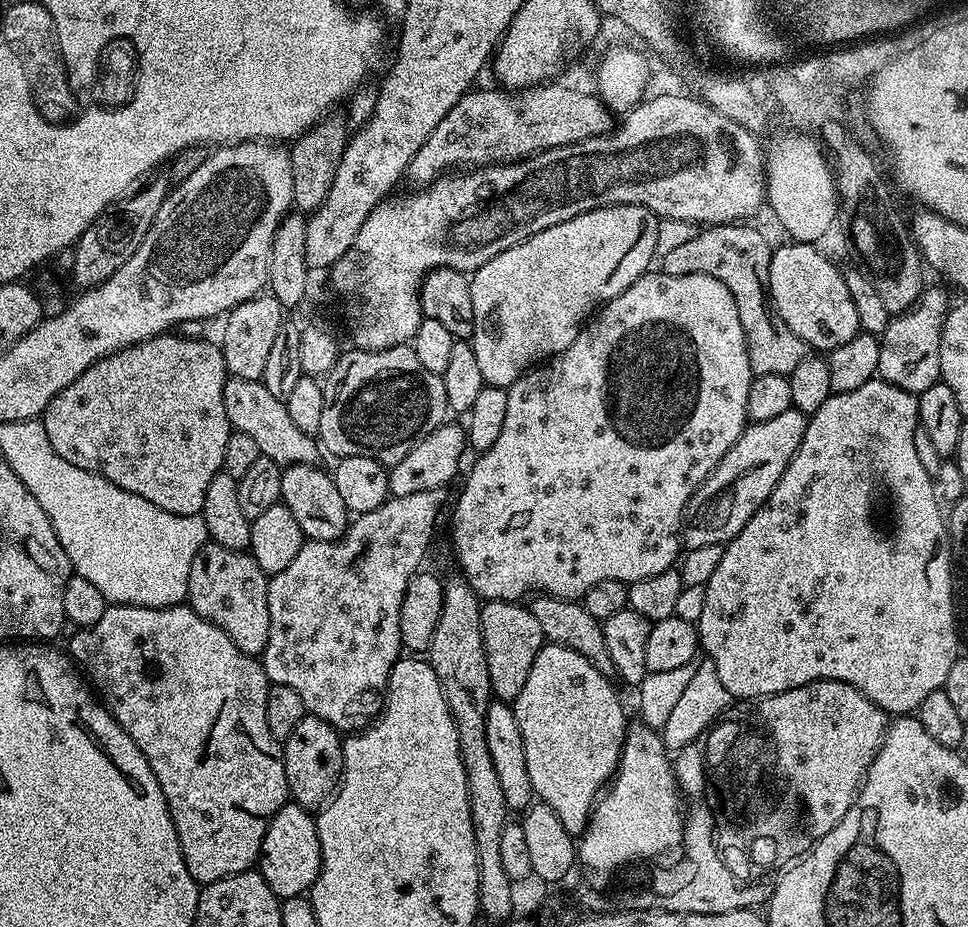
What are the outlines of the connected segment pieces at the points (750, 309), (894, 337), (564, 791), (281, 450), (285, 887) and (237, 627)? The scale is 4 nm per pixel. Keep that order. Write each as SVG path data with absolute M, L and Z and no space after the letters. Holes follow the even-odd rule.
M737 222L701 227L694 234L694 238L674 250L669 250L662 257L662 271L675 276L706 274L710 278L718 278L726 286L726 290L730 290L738 306L738 318L742 322L753 373L756 376L787 376L794 370L794 366L798 366L798 362L802 362L804 356L809 355L810 349L776 314L767 285L774 248L773 245L768 245L767 238L758 229L751 228L752 226L748 222Z
M925 287L924 293L909 312L901 312L889 319L883 336L879 337L879 379L890 382L907 392L922 393L941 383L940 328L948 313L950 299L940 288Z
M548 642L530 666L522 694L511 701L522 730L532 791L539 803L558 814L573 838L588 825L598 797L616 775L624 749L624 704L612 682L578 650Z
M233 378L224 381L224 405L226 418L232 423L233 429L242 434L250 434L258 446L261 456L270 458L276 464L315 465L319 456L322 456L316 436L306 434L294 426L290 419L290 410L286 410L283 400L274 398L270 390L260 380L244 381ZM317 448L317 449L316 449Z
M295 802L284 804L268 823L262 838L258 871L278 897L303 896L320 873L320 843L313 813Z
M211 542L203 544L190 562L189 608L206 618L236 643L248 656L259 657L270 638L268 581L251 551L226 550Z

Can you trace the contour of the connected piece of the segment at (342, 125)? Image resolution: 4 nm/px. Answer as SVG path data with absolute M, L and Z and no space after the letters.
M336 115L325 116L291 145L288 157L292 171L292 202L293 207L301 213L315 212L326 200L326 194L330 194L330 186L334 184L338 162L342 162L342 154L350 139L350 127L343 115Z

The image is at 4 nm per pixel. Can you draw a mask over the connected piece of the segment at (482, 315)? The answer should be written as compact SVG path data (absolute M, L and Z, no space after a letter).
M611 204L608 208L595 208L502 250L502 254L490 258L490 262L471 273L474 330L470 343L478 357L485 385L508 389L528 369L551 360L570 347L597 309L618 298L622 290L634 286L634 282L653 267L652 260L657 259L657 219L650 209L642 206Z

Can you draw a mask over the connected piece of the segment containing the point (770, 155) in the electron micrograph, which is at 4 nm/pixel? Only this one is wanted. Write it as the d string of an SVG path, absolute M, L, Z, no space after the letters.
M792 132L789 136L780 136L772 145L767 145L766 148L766 204L770 209L772 207L772 212L776 215L776 220L789 232L791 239L793 241L802 243L802 244L816 244L820 242L820 239L827 234L828 231L832 228L832 223L837 223L838 220L838 197L836 194L836 178L834 175L833 165L830 163L829 157L825 155L822 151L821 145L817 143L811 135L803 134L804 136L799 136L798 133Z

